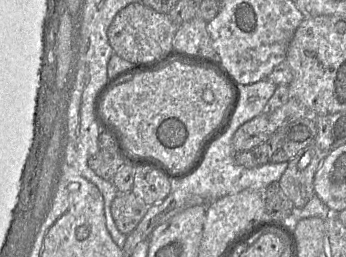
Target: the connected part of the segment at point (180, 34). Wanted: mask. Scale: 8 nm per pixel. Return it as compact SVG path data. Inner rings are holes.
M199 16L182 23L177 27L172 46L189 55L219 59L206 25Z

